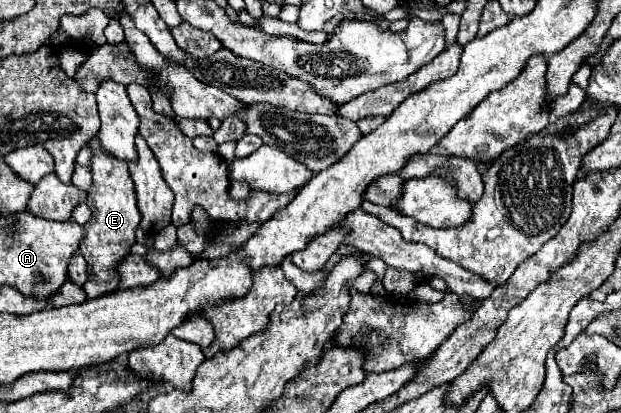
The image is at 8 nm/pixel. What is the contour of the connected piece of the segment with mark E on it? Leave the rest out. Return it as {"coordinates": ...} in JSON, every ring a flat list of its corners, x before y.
{"coordinates":[[92,137,88,141,88,147,94,149,94,157,90,159,92,187,88,189,88,201,86,201,86,205,92,211,92,217,84,225,84,239,80,243,80,253,84,255,90,273,84,291,88,299,96,299,110,291,116,291,118,287,116,265,122,261,122,257,130,253,130,245,136,241,134,231,140,223,140,213,136,207,134,183,130,181,128,165,124,161,118,161,118,157,110,157,110,153,102,153,102,149,98,149,98,137]]}

